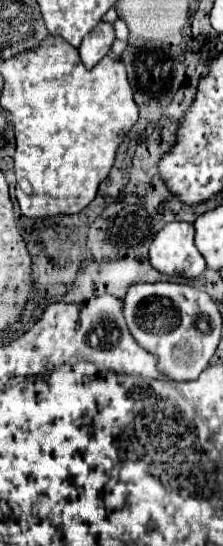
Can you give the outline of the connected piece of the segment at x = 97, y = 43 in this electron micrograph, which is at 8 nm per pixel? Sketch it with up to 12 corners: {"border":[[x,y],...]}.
{"border":[[97,24],[79,46],[85,68],[111,52],[113,26]]}

